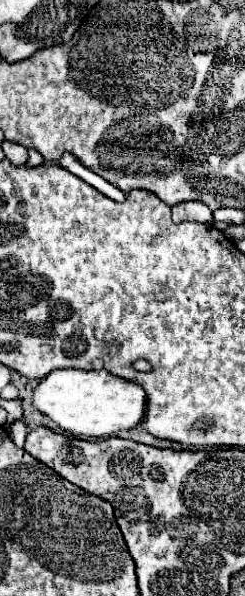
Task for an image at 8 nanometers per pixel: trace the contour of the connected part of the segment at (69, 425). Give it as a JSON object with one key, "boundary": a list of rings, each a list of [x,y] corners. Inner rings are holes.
{"boundary":[[[57,369],[39,381],[33,391],[33,405],[53,419],[65,435],[103,439],[135,429],[145,417],[147,395],[145,389],[141,389],[141,385],[135,381],[115,377],[109,371]]]}

